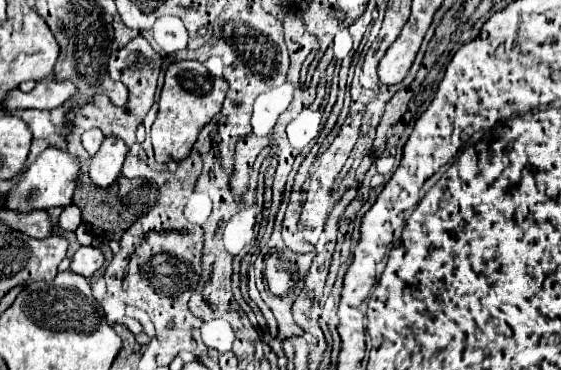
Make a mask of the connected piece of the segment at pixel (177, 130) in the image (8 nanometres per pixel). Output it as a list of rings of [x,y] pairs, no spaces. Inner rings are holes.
[[[175,61],[165,73],[165,85],[159,99],[159,113],[151,125],[151,141],[157,163],[181,161],[191,153],[199,131],[221,109],[229,85],[221,77],[213,77],[199,61]]]

